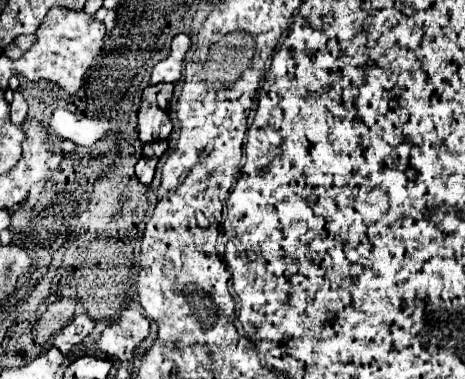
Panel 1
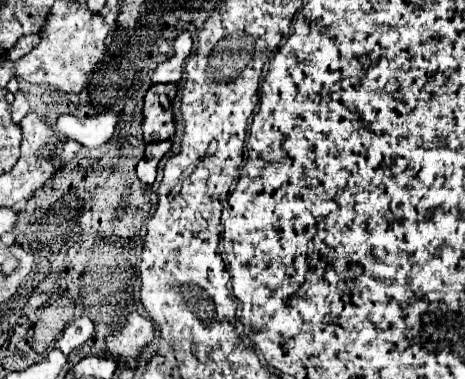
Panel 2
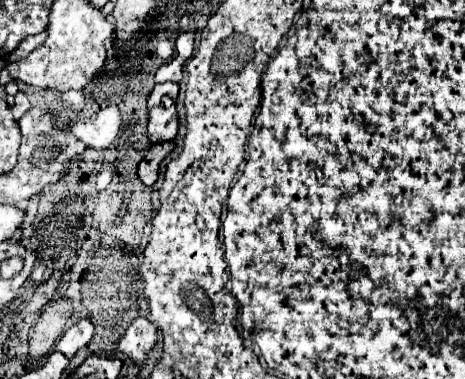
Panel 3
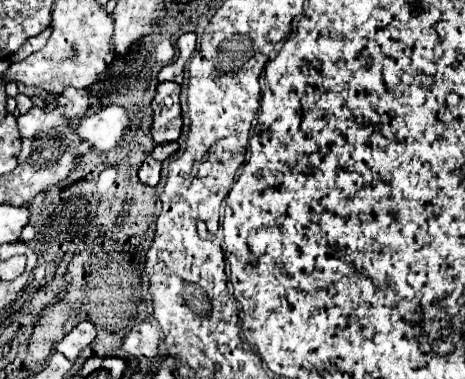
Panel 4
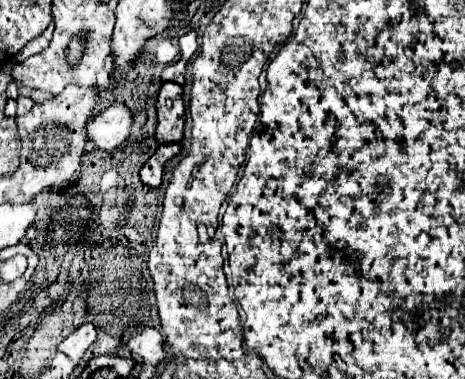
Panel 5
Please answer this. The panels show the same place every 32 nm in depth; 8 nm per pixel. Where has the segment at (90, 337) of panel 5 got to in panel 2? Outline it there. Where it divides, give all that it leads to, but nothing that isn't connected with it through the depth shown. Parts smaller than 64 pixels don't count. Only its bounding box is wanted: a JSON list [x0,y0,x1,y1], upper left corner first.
[54,316,94,356]

